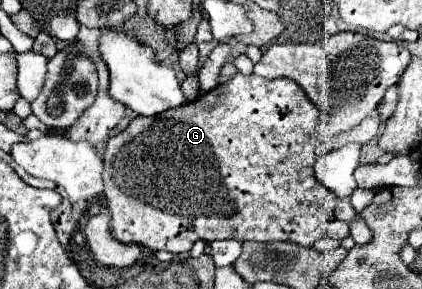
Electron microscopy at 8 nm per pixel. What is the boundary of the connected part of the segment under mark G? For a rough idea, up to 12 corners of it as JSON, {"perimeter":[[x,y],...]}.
{"perimeter":[[236,74],[104,150],[112,234],[314,246],[318,138],[292,78]]}

